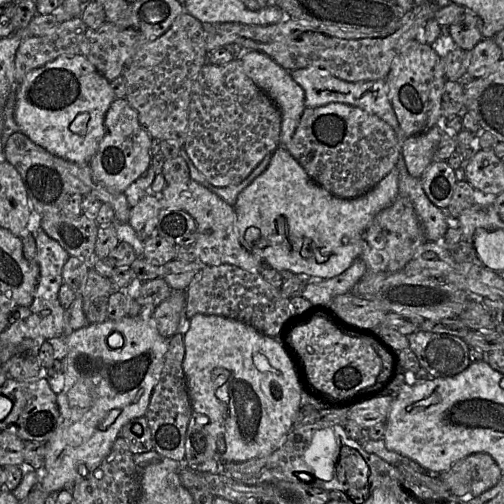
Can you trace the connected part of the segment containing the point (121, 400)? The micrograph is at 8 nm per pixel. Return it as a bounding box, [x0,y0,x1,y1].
[38,309,169,498]

